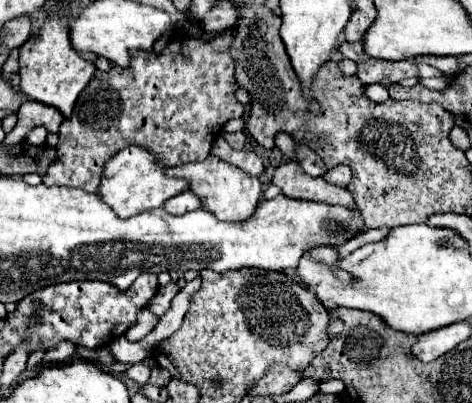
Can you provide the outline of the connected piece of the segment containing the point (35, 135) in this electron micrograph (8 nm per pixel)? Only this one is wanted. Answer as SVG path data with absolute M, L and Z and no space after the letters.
M34 127L34 129L26 135L26 141L28 141L30 145L44 145L46 135L48 135L48 131L46 131L44 127Z

